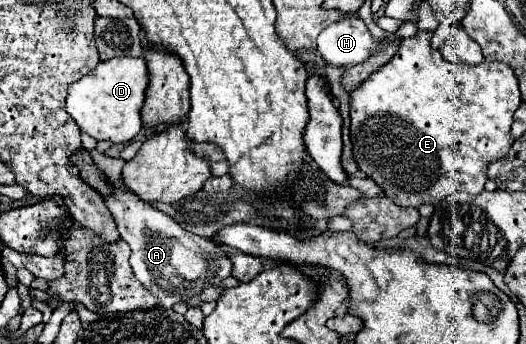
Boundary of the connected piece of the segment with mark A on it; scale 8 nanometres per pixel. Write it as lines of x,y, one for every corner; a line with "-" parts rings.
91,151
91,157
97,169
111,183
113,191
103,199
117,223
121,239
131,247
131,267
143,287
159,297
161,307
165,309
171,309
179,301
185,301
191,307
199,307
203,301
215,301
223,291
219,281
231,275
231,261
221,247
211,239
203,239
185,231
169,215
143,203
137,195
125,189
121,181
121,167
125,161
121,157
115,159
99,151

